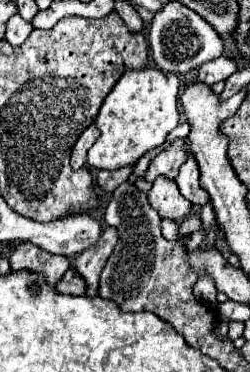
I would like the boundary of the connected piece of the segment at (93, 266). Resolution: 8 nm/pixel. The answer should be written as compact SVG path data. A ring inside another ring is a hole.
M107 227L97 245L89 247L87 251L79 253L77 259L73 261L73 269L77 269L77 273L87 281L87 297L95 297L97 289L99 289L99 275L109 259L109 255L113 253L113 247L117 243L117 229L115 227Z

